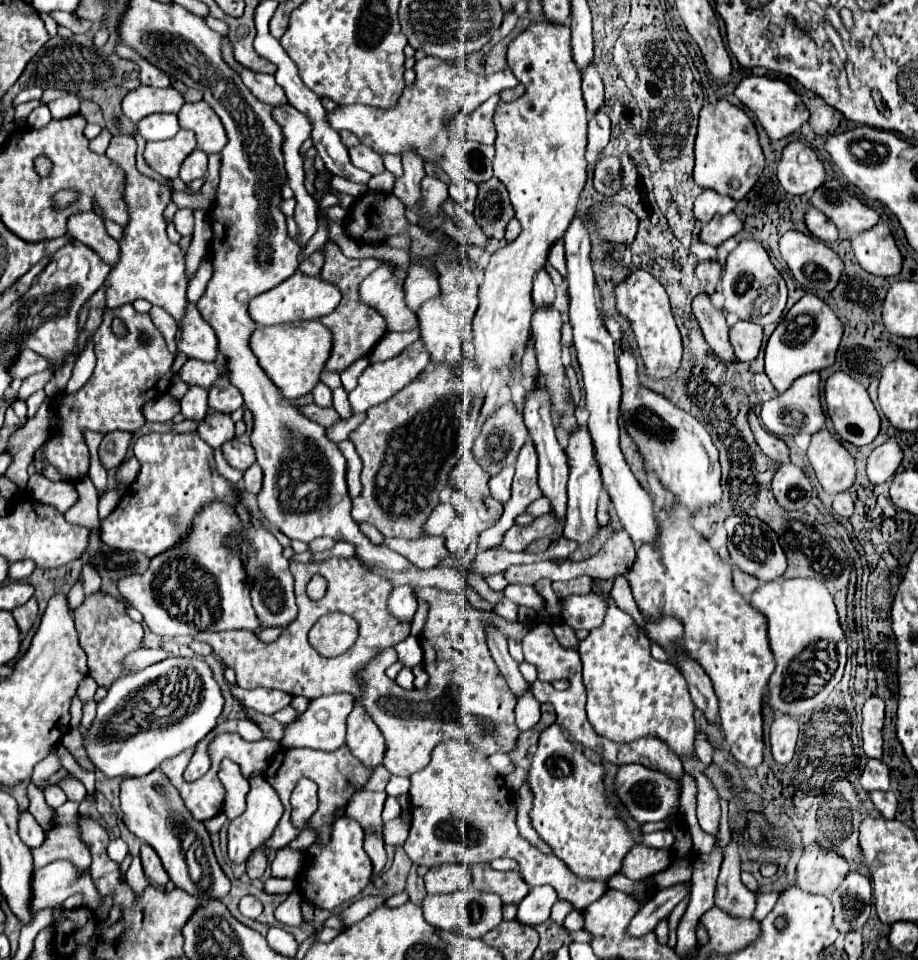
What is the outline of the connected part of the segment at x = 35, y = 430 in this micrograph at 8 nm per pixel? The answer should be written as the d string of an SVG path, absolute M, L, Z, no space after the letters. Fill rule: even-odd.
M44 401L34 417L18 427L6 443L6 453L12 455L12 463L6 469L6 477L20 489L28 483L28 465L34 461L36 449L46 441L50 429L50 403Z

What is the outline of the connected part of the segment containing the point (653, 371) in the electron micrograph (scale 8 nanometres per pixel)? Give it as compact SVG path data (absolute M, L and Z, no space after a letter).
M644 269L632 271L632 275L628 275L614 287L614 299L618 313L622 313L630 321L648 377L654 381L664 381L674 375L680 369L682 361L682 335L674 323L668 295L658 279L654 279Z

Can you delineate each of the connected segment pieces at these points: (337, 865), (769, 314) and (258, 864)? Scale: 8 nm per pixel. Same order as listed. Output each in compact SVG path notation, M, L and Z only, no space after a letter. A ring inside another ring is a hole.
M346 815L340 817L332 827L332 841L328 845L314 843L304 852L308 866L300 873L302 895L322 909L334 909L340 903L354 899L372 879L372 863L362 845L362 827Z
M752 239L740 241L738 247L728 255L722 275L722 293L726 299L726 311L736 313L740 319L754 321L762 327L768 323L776 323L786 307L786 283L776 267L770 263L766 249Z
M254 851L248 861L246 861L246 873L250 879L258 879L262 877L262 873L266 871L266 865L268 865L268 857L264 851Z

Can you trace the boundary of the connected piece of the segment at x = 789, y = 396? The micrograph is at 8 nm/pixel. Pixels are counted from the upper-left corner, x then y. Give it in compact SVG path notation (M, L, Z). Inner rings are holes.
M806 373L802 377L798 377L788 391L780 393L774 399L768 399L762 403L762 423L766 425L766 429L778 437L786 437L786 435L798 435L798 433L816 433L822 429L824 425L824 413L820 407L820 395L818 395L818 383L820 383L820 375L814 373Z

